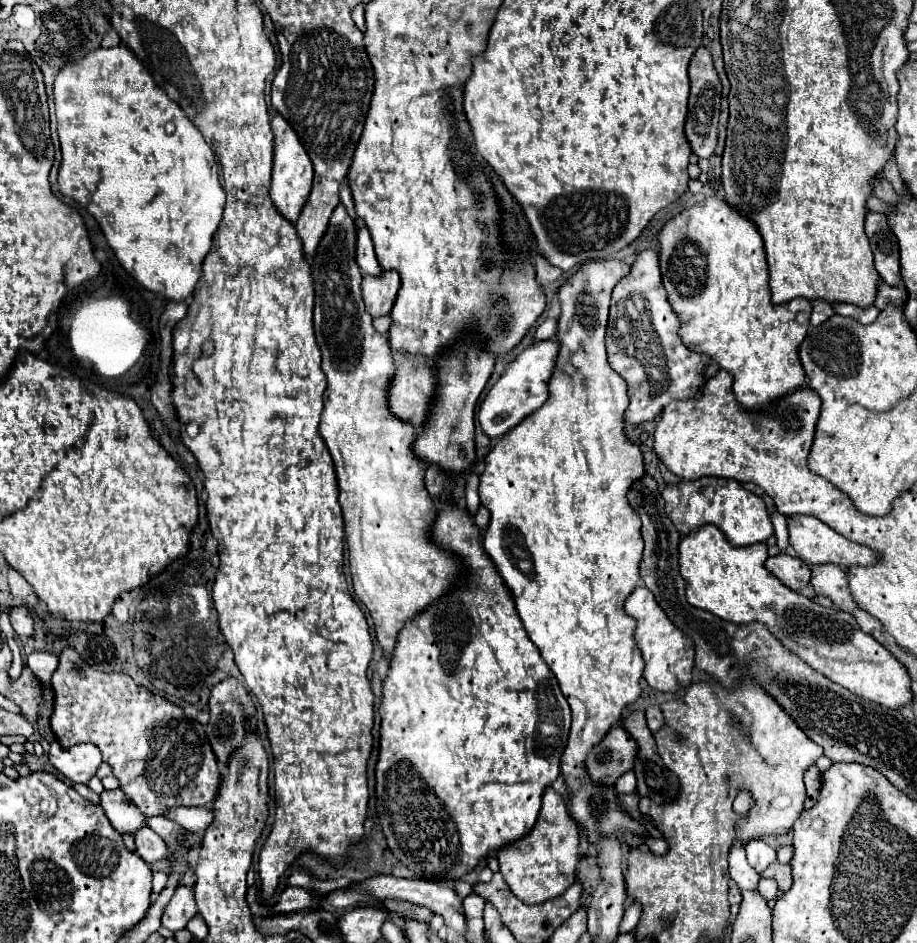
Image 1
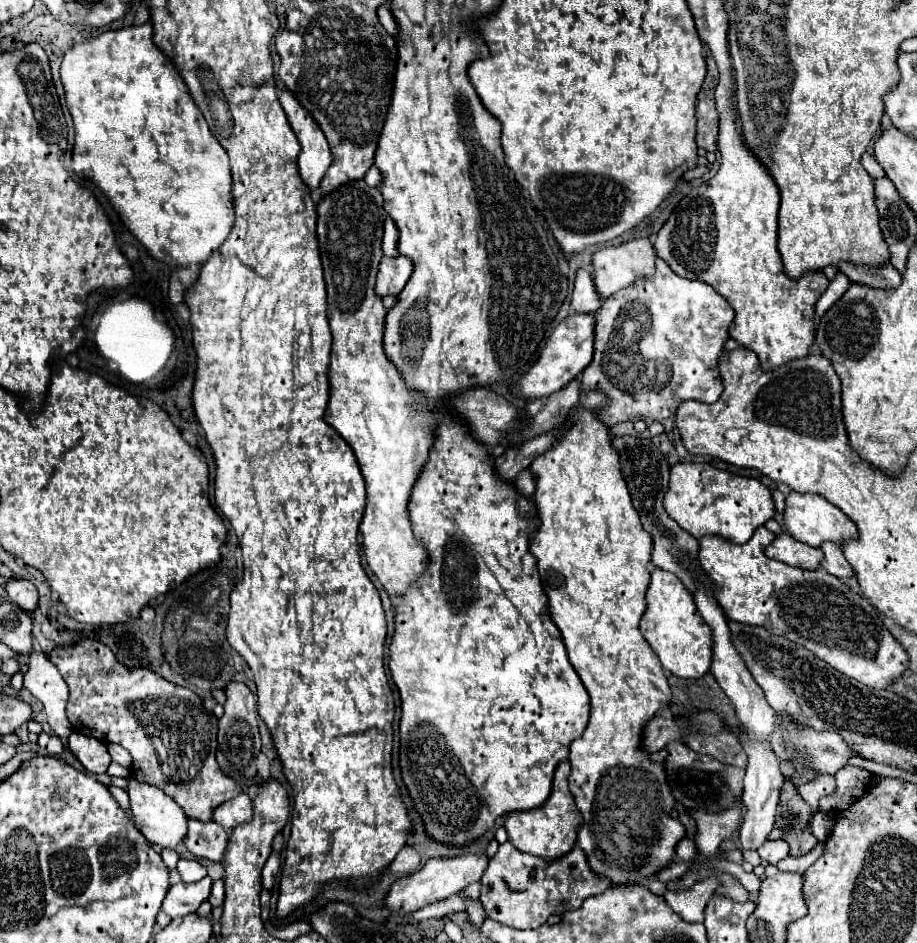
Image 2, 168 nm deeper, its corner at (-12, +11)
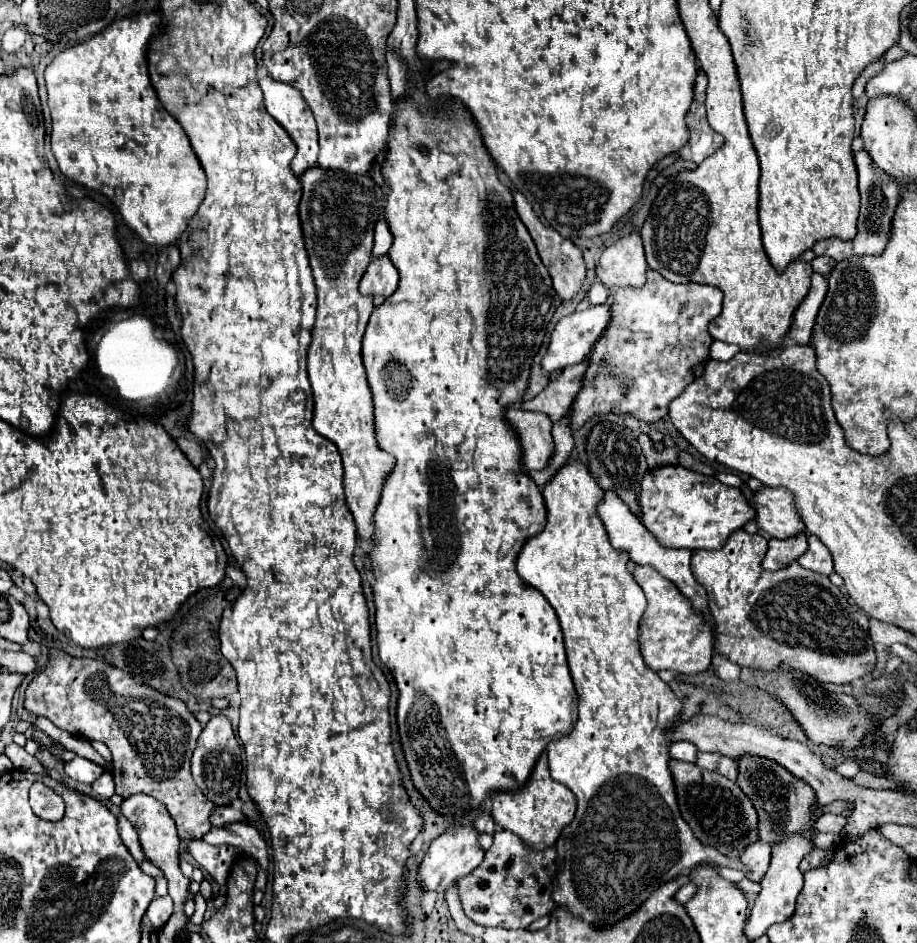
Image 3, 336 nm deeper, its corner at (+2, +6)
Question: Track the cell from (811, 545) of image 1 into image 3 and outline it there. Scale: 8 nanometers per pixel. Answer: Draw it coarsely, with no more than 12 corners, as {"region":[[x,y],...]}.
{"region":[[760,487],[750,499],[756,525],[770,537],[804,531],[784,487]]}

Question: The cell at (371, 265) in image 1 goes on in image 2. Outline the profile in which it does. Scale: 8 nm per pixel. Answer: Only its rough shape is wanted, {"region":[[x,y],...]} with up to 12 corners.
{"region":[[384,222],[382,252],[388,258],[398,256],[396,224]]}

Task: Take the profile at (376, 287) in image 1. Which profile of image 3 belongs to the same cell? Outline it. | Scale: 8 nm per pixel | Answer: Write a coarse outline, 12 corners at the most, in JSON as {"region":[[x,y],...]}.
{"region":[[388,255],[372,257],[360,279],[362,295],[384,295],[398,287]]}

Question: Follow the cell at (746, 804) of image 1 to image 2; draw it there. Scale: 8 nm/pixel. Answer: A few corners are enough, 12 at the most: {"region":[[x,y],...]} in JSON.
{"region":[[706,584],[696,592],[714,634],[710,672],[736,708],[748,756],[738,842],[756,850],[784,784],[772,748],[776,712],[730,642]]}

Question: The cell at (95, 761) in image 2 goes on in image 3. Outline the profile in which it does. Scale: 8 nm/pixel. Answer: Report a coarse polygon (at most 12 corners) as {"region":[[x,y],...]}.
{"region":[[74,757],[64,763],[70,779],[92,785],[104,767]]}

